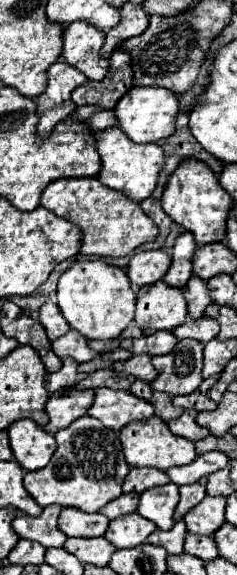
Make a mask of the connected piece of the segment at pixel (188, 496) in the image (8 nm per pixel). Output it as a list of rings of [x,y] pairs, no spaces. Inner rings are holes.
[[[195,482],[193,486],[181,486],[179,494],[181,494],[181,498],[179,498],[179,504],[175,508],[175,520],[181,520],[193,506],[197,506],[207,496],[205,486],[199,482]]]

